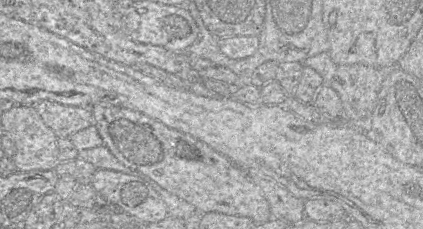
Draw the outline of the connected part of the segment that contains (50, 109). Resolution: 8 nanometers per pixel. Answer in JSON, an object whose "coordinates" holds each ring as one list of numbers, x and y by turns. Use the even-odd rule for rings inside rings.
{"coordinates":[[43,100,35,105,43,122,57,135,69,138,74,133,93,125,90,108]]}

